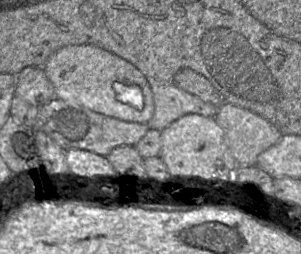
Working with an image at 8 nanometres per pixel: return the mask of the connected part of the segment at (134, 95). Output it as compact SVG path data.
M65 46L42 67L54 87L56 99L125 122L147 124L154 114L153 93L145 76L128 61L100 47Z

